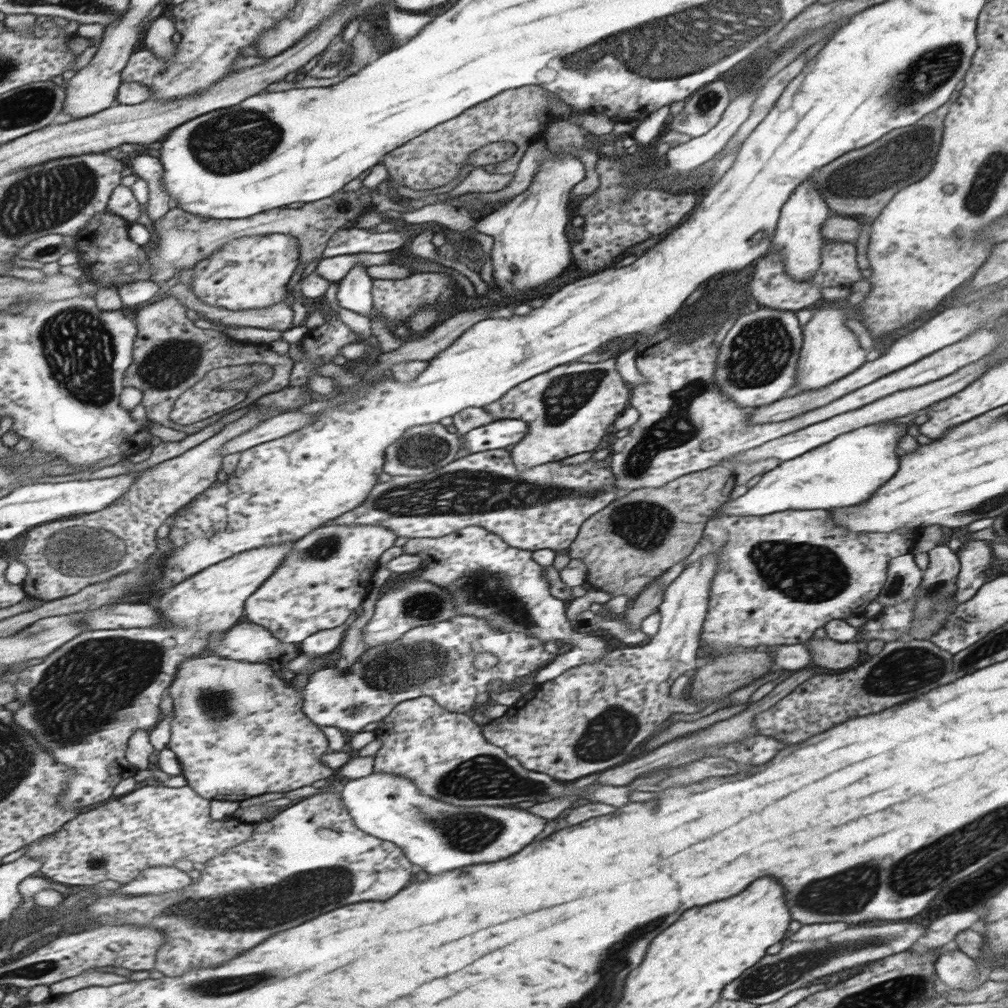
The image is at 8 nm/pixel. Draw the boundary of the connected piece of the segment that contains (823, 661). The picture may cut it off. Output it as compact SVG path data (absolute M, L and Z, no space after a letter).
M827 636L821 639L812 637L804 644L811 655L811 661L824 670L849 669L859 660L859 648L854 640L841 643L833 642Z

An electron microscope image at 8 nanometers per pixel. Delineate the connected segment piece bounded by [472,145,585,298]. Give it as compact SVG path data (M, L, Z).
M545 145L547 154L551 157L543 159L537 167L537 171L531 177L531 183L522 194L513 196L505 205L501 205L497 210L489 212L485 216L481 216L473 224L473 230L478 233L491 236L492 249L490 250L490 260L492 265L492 280L494 285L505 292L508 298L514 298L517 293L525 292L525 290L535 290L541 284L549 282L551 278L559 276L567 266L569 266L569 244L565 240L565 226L567 226L567 202L569 202L569 194L571 188L585 176L585 169L577 157L569 152L549 151Z

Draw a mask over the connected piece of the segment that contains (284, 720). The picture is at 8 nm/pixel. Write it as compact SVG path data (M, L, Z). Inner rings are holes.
M215 654L197 656L180 667L175 682L169 688L169 694L173 696L173 712L177 714L174 714L171 721L172 737L168 748L179 758L187 784L203 798L225 800L227 796L245 796L233 800L247 800L269 792L291 792L317 780L329 778L337 772L337 769L323 763L323 756L330 750L329 742L322 727L311 722L304 713L303 694L275 676L269 663L236 661L219 658Z

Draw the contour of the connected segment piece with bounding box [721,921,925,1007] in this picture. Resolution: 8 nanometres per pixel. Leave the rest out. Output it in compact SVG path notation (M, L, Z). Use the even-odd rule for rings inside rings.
M915 922L886 923L879 926L853 925L847 926L841 932L810 942L791 942L782 946L773 955L765 955L757 964L725 986L721 999L742 1000L754 1004L769 1004L783 994L795 988L803 988L807 982L829 976L845 968L873 962L886 956L908 951L909 948L924 934L925 926Z

